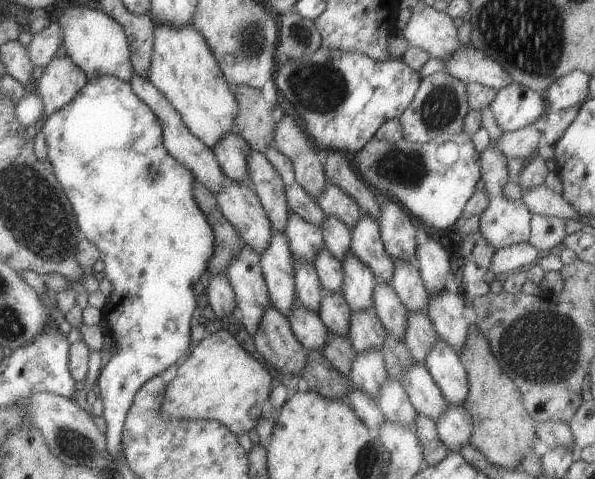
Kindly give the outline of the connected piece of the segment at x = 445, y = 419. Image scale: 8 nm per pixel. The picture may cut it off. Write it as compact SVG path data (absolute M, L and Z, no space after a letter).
M448 404L444 412L435 420L439 441L449 452L457 452L460 445L469 443L472 432L470 415L457 404Z

